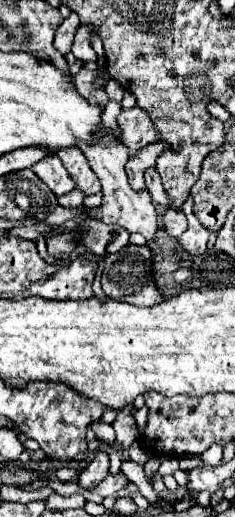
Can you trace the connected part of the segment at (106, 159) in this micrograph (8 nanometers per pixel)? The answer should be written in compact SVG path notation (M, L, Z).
M106 137L106 141L102 141L102 145L78 145L80 151L86 155L90 167L94 169L94 173L98 175L100 183L102 183L102 191L104 191L104 205L88 215L94 215L98 219L102 219L104 223L114 223L120 225L124 229L128 229L130 233L142 233L148 241L154 241L158 235L158 211L156 205L150 201L150 193L148 191L134 191L128 185L128 175L124 171L126 159L128 159L128 147L122 141L114 141L114 137Z

